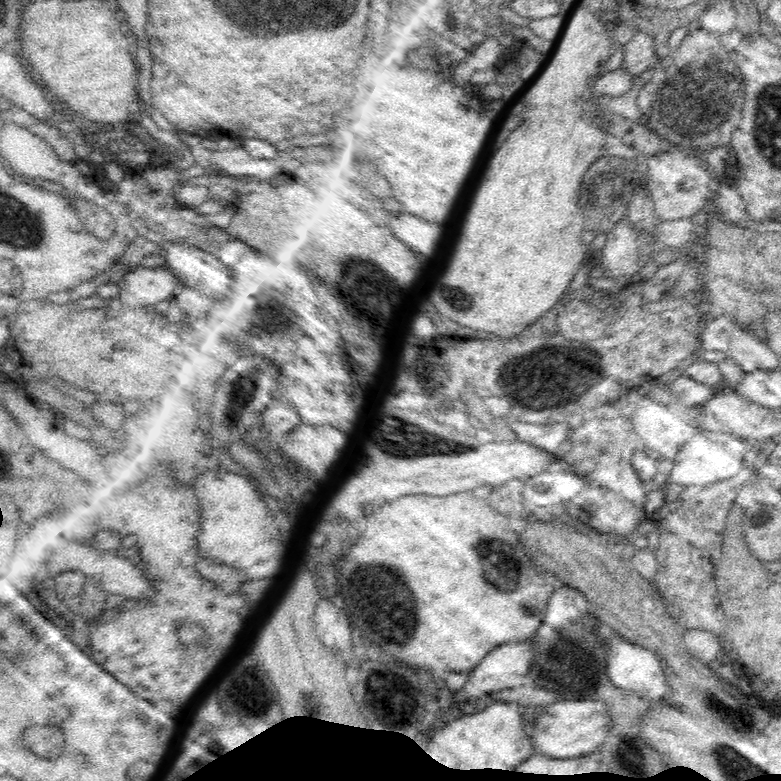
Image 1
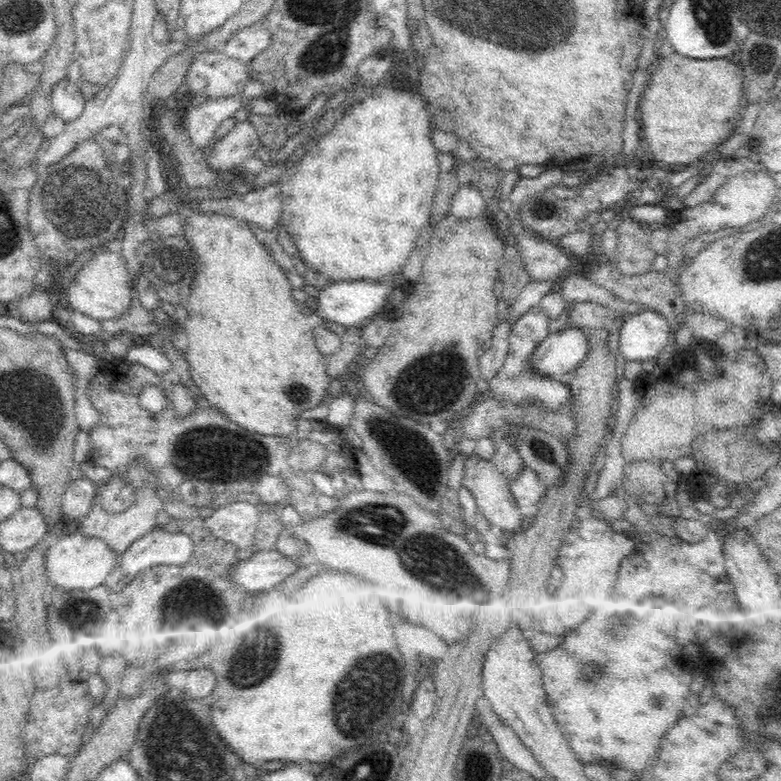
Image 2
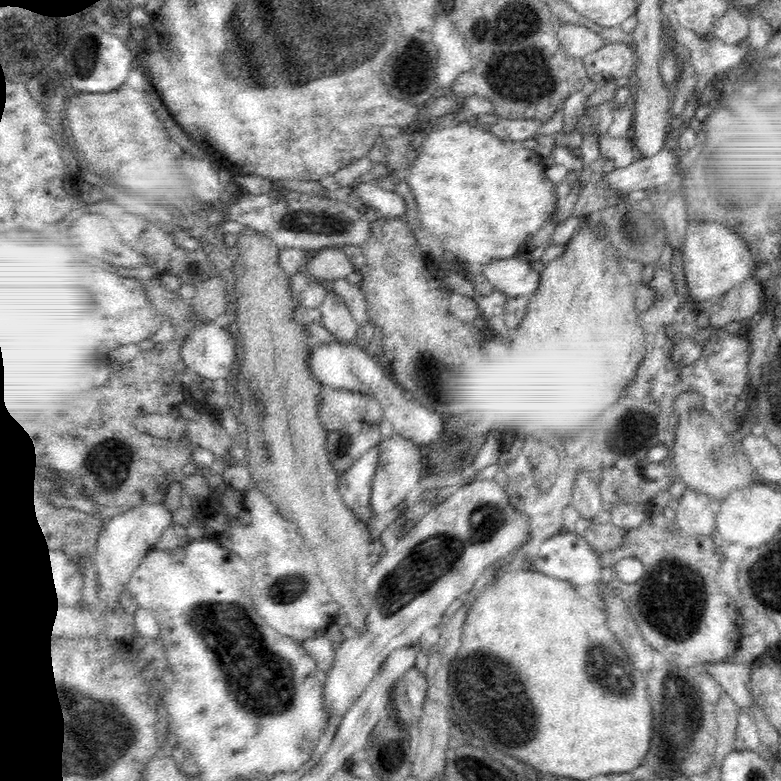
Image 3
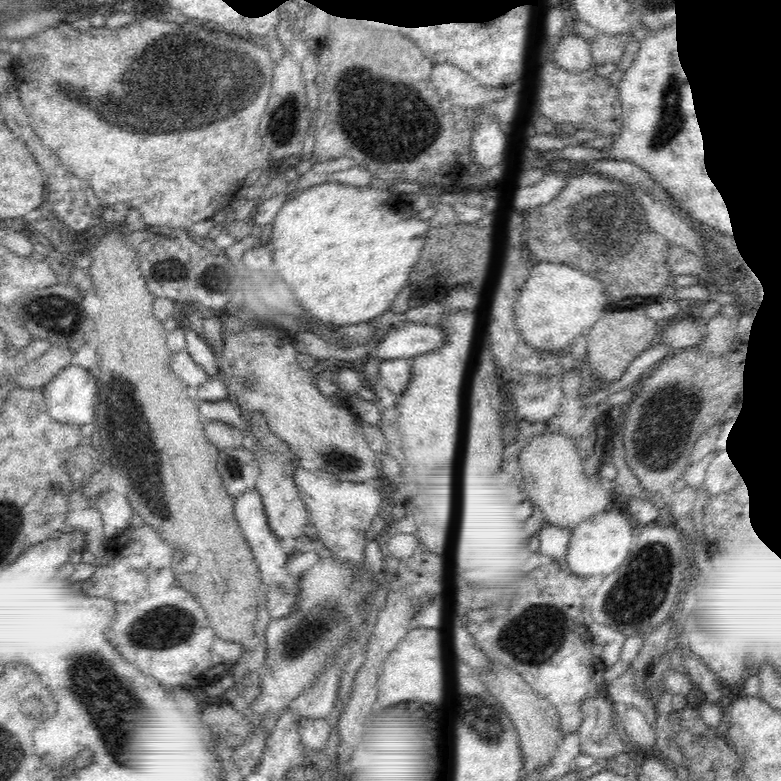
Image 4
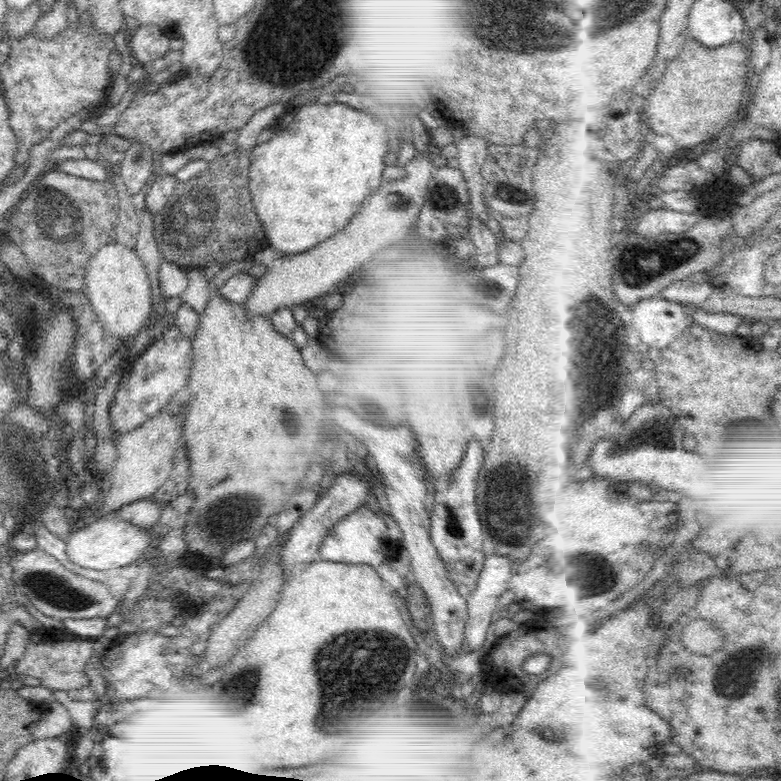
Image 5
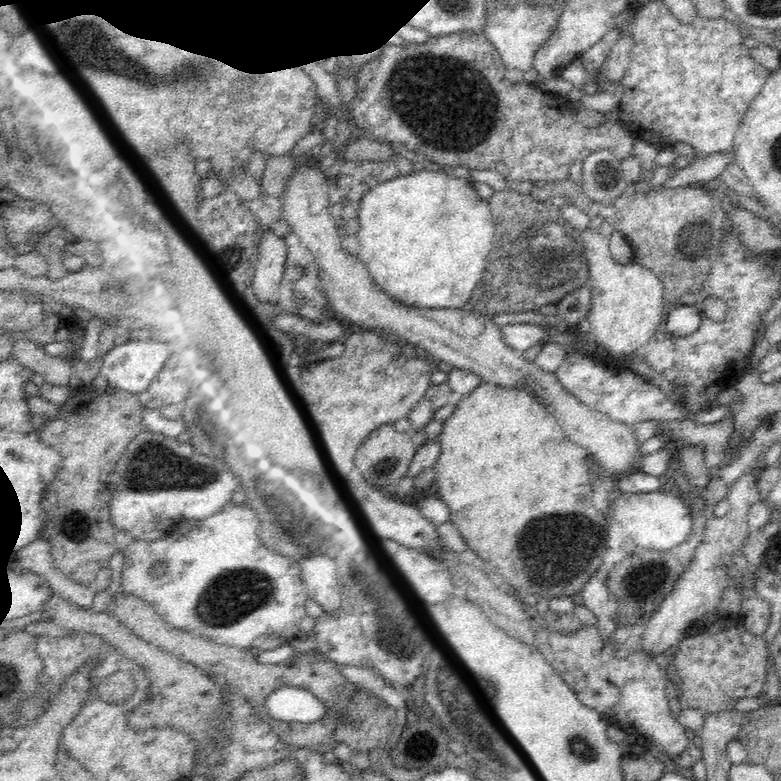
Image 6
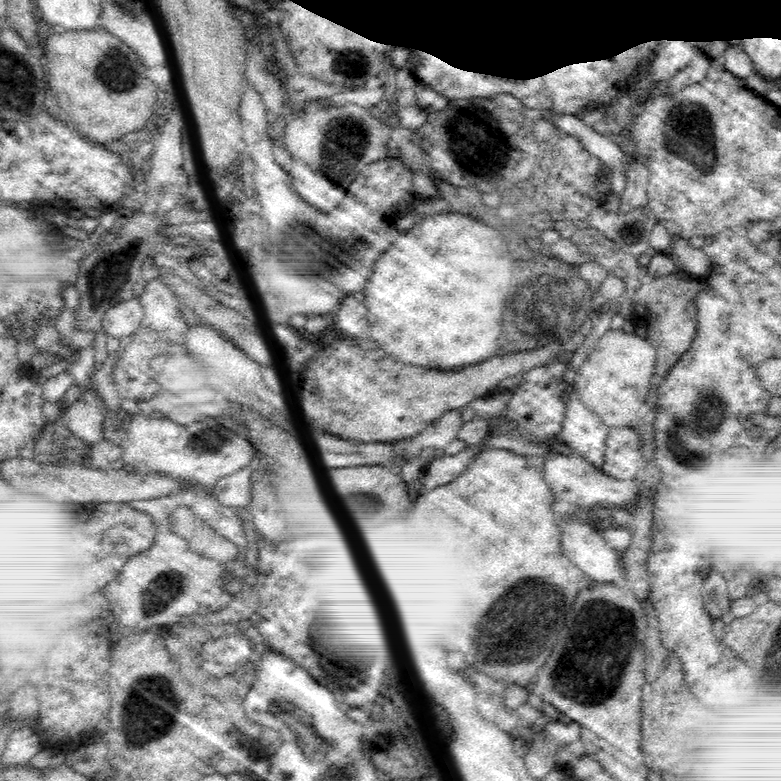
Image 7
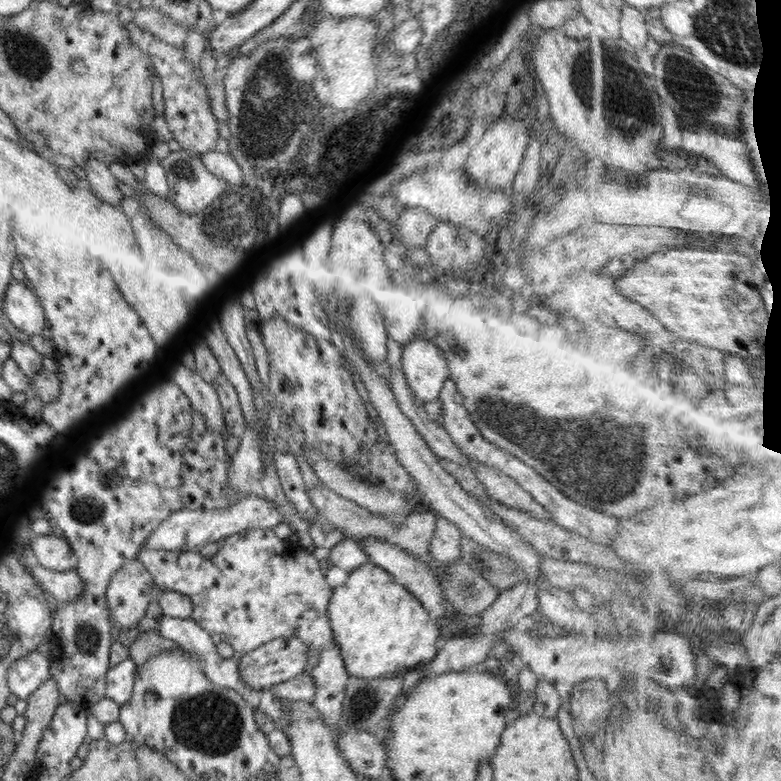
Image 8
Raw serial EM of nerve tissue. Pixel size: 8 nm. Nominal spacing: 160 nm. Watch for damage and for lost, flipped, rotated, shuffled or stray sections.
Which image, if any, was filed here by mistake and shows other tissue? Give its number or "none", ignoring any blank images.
8

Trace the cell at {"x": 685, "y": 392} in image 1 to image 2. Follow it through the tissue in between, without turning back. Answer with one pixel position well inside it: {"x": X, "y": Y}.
{"x": 75, "y": 501}

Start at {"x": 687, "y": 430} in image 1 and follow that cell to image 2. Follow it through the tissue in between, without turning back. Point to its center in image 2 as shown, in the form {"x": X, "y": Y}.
{"x": 125, "y": 508}

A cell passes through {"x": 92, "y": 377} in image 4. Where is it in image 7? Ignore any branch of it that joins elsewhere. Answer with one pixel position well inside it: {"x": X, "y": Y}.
{"x": 122, "y": 321}

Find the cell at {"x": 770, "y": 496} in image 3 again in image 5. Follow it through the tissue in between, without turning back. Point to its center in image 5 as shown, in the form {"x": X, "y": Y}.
{"x": 104, "y": 546}

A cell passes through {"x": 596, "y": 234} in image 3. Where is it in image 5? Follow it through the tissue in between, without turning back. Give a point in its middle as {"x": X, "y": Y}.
{"x": 251, "y": 405}

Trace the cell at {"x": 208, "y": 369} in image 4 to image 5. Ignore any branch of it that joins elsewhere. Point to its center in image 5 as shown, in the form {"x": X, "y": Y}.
{"x": 485, "y": 242}

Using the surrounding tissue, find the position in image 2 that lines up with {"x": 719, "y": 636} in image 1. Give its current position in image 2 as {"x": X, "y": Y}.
{"x": 33, "y": 758}

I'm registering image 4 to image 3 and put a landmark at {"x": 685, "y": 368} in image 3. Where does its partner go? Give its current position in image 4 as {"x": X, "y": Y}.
{"x": 546, "y": 418}

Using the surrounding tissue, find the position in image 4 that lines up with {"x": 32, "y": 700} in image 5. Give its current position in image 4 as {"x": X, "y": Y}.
{"x": 677, "y": 727}

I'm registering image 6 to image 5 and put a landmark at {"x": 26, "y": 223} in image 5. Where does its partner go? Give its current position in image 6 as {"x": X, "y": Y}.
{"x": 730, "y": 236}

